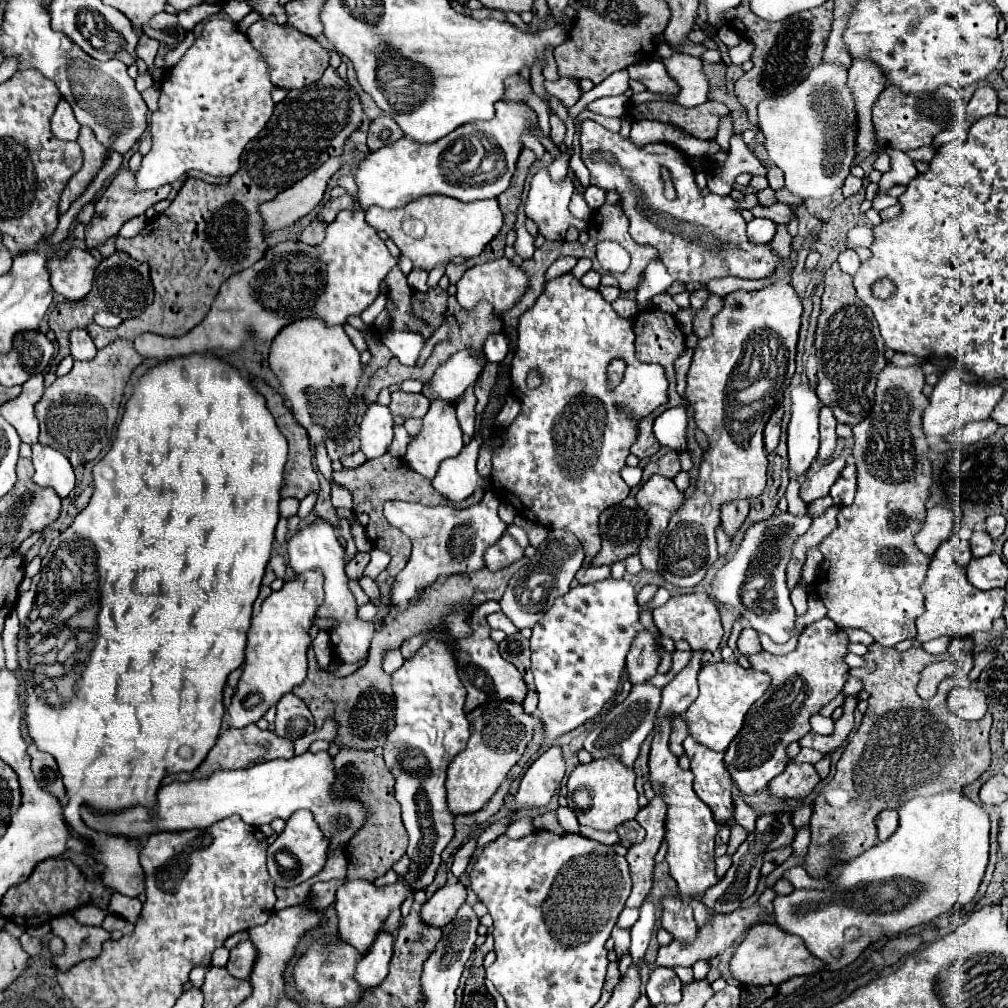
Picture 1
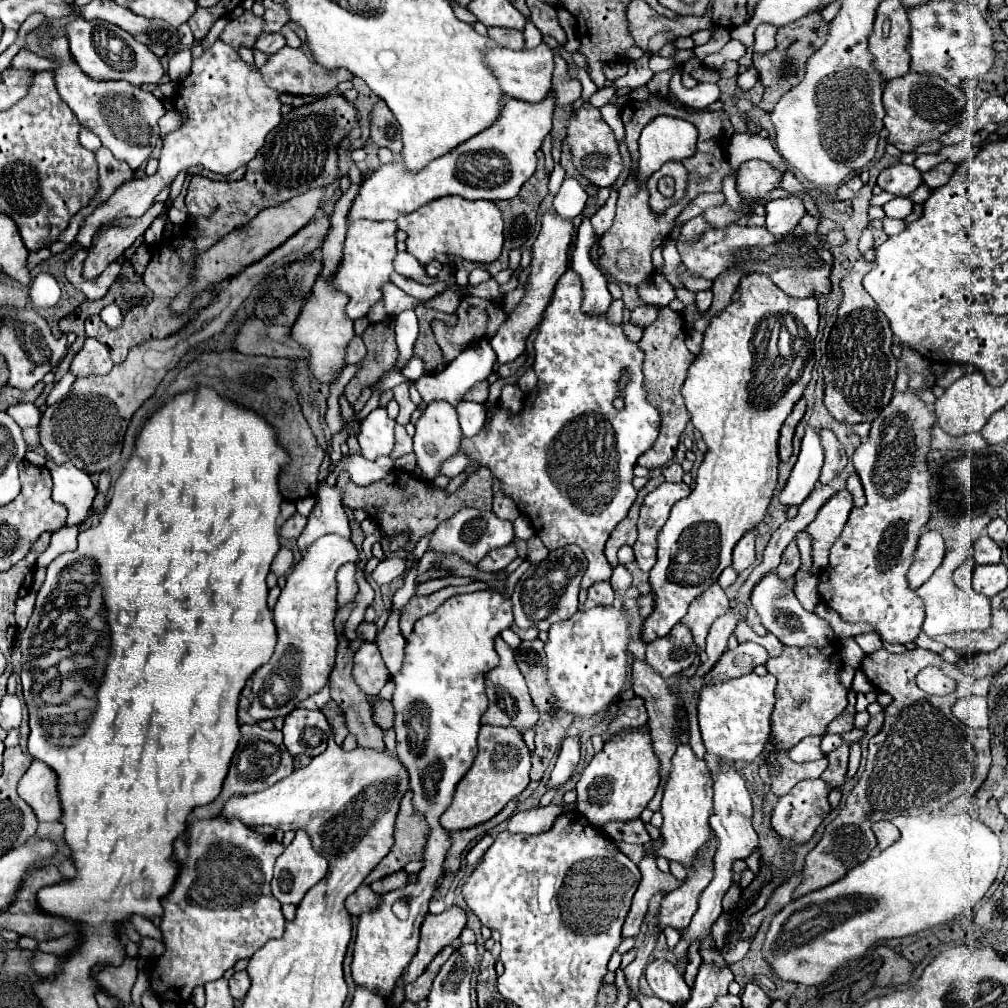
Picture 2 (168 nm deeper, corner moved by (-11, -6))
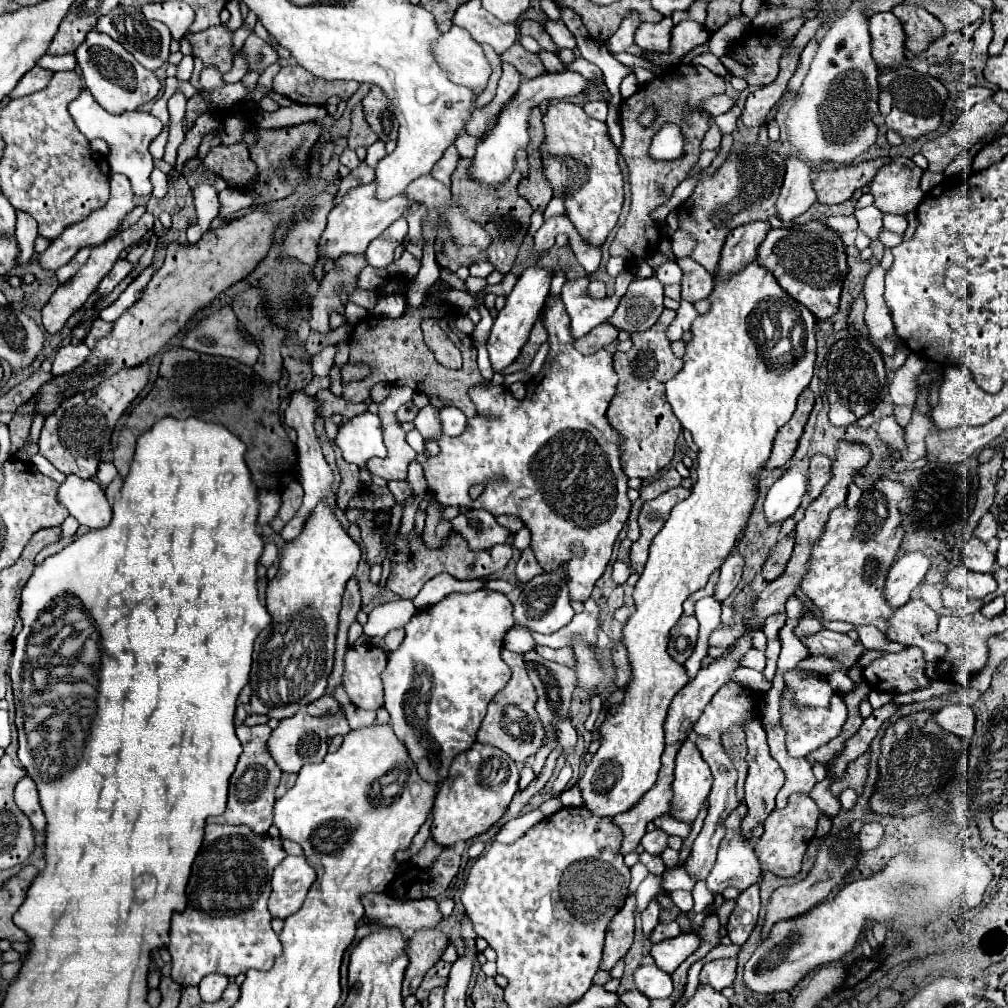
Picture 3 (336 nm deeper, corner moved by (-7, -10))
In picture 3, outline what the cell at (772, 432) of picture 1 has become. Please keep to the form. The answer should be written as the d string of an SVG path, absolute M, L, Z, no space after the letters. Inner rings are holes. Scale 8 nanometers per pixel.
M805 388L803 394L799 396L797 410L793 412L793 418L783 428L779 428L775 442L773 442L771 458L767 460L765 468L781 468L787 460L791 460L791 456L797 448L797 440L803 434L803 426L809 418L809 412L813 410L813 404L815 404L815 396L809 388Z

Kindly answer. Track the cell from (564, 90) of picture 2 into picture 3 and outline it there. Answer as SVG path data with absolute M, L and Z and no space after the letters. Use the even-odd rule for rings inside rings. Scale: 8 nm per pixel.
M541 50L541 62L543 62L545 70L547 70L547 72L553 72L553 74L557 74L557 72L561 72L561 70L565 68L565 64L563 64L563 62L559 60L559 56L553 54L553 52Z

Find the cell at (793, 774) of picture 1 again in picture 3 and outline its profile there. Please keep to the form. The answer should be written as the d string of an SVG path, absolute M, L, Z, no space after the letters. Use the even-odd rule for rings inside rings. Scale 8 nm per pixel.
M803 792L791 794L787 806L781 808L781 810L775 808L765 820L765 832L755 846L755 854L757 854L759 862L765 864L775 876L785 878L785 876L799 874L801 860L803 860L805 850L807 850L807 844L817 830L819 814L821 814L821 810L815 804L815 800L809 798L809 794L803 794Z

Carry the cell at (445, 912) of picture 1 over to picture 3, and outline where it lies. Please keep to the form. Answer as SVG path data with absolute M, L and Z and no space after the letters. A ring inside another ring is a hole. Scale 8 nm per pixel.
M439 928L419 930L411 936L411 940L407 944L409 966L405 970L405 980L403 980L403 996L405 998L415 994L423 976L441 958L441 954L445 952L447 946L449 946L449 940Z

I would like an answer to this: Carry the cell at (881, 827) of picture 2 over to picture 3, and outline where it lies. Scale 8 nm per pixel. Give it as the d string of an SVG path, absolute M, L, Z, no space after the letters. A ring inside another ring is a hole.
M869 822L861 828L859 832L859 840L861 840L861 848L863 850L873 850L879 846L879 842L883 840L883 826L879 822Z

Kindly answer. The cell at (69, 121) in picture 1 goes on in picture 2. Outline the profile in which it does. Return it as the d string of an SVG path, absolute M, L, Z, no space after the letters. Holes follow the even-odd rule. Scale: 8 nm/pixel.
M81 128L81 144L91 152L97 152L101 148L101 140L93 132L89 132L87 128Z

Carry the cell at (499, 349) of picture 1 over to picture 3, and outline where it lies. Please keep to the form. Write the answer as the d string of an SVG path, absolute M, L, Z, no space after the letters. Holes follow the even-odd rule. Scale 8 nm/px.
M537 262L527 266L527 270L519 276L513 292L507 296L507 302L505 302L505 308L497 314L495 318L495 324L493 324L493 330L491 330L491 338L487 342L487 350L489 350L489 358L491 358L491 366L495 372L501 372L503 368L507 368L521 352L521 348L525 346L525 342L529 340L529 334L531 334L531 328L533 324L537 322L543 306L545 306L545 300L549 296L549 290L551 290L551 276L553 276L553 270L551 268L545 268L545 266L539 266Z

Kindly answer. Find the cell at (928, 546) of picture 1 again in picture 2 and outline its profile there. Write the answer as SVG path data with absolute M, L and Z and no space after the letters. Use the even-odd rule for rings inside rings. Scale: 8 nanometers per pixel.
M923 530L923 534L919 536L919 542L917 542L915 560L913 560L911 568L907 570L909 588L913 588L913 590L919 588L933 574L933 570L941 564L943 556L945 556L943 538L937 532Z

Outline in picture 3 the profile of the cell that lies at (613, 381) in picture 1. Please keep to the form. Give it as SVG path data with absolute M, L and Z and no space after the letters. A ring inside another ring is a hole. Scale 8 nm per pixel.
M663 310L659 320L645 332L631 336L633 348L629 352L615 352L615 370L619 374L619 388L609 404L607 420L625 438L623 444L623 470L629 478L647 480L663 470L675 454L675 442L681 424L675 418L671 404L665 398L665 382L683 368L683 360L671 352L667 326L675 318L673 310Z

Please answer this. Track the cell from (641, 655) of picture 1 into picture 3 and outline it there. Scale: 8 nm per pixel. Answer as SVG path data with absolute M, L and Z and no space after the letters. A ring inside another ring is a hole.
M681 616L677 626L671 630L671 638L669 638L669 646L667 652L671 654L671 658L679 664L685 664L685 660L691 656L695 642L697 642L697 632L699 632L699 624L695 616Z

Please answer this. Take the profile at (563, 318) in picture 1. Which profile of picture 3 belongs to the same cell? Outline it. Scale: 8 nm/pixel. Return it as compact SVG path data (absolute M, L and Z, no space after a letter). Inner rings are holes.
M559 296L547 298L541 322L549 336L549 356L545 360L545 372L541 368L541 372L527 382L525 398L515 402L507 387L495 386L491 382L487 388L471 388L471 400L477 406L477 416L469 418L469 426L461 436L441 436L441 452L431 456L423 470L429 490L435 492L435 498L443 506L471 506L483 508L493 516L519 516L531 530L531 548L541 568L549 572L557 568L559 562L569 562L569 596L571 600L585 602L609 564L613 542L623 530L631 508L631 500L627 498L627 476L621 466L623 436L615 432L605 416L611 398L615 396L619 376L613 368L613 354L605 348L601 348L599 354L591 354L591 364L589 354L585 356L575 350L569 316ZM473 484L485 484L485 490L477 500L469 498L469 488ZM575 542L581 542L585 550L579 558L571 552Z

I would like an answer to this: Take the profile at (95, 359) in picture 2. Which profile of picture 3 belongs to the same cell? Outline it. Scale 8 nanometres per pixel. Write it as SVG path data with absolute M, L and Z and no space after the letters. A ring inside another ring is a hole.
M67 344L67 346L59 348L59 352L55 356L53 374L55 376L67 374L69 370L83 366L83 362L87 362L89 356L91 356L91 350L85 344Z

